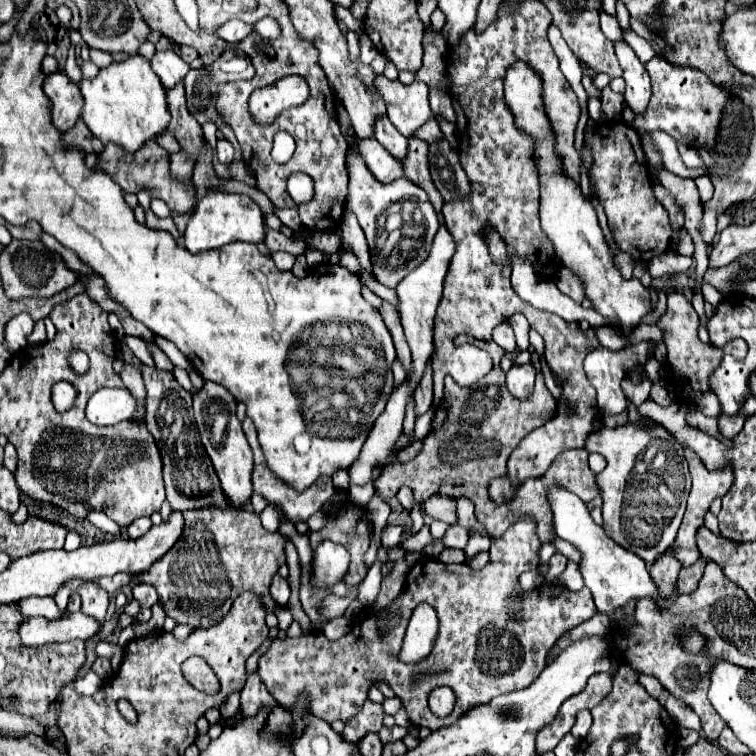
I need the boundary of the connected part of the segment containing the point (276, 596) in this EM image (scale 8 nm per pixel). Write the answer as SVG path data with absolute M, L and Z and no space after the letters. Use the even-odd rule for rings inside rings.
M275 574L275 580L271 582L271 598L273 598L275 602L279 602L279 604L287 604L289 596L291 596L289 582L287 582L283 576Z

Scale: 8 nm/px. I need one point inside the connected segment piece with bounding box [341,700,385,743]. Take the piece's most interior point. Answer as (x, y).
(371, 716)

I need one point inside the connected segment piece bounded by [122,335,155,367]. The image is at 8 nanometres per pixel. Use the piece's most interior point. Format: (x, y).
(137, 346)

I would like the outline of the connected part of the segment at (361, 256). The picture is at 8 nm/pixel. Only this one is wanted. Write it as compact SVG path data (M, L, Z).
M345 212L345 222L341 224L341 230L343 230L343 242L353 248L363 270L367 270L371 274L371 258L369 258L371 252L369 252L369 246L367 246L365 234L359 228L359 222L351 212Z

